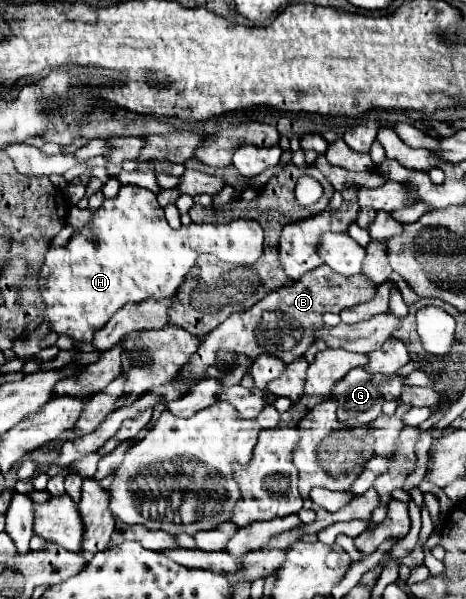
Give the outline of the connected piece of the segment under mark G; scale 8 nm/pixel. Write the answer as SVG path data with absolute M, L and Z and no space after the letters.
M361 367L359 369L351 369L351 373L347 373L347 377L343 377L343 381L339 381L339 385L335 385L335 389L331 391L331 399L339 401L337 419L347 429L361 427L363 423L369 423L375 417L379 417L381 405L385 401L397 399L403 387L405 387L403 385L403 377L399 377L399 375L369 375Z

